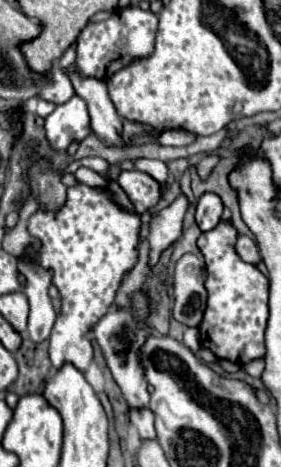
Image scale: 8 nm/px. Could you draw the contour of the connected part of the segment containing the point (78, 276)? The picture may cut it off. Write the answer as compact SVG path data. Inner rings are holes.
M85 183L67 187L67 199L61 209L39 209L29 217L31 237L41 241L37 251L39 267L53 271L51 283L59 289L61 311L49 337L49 357L53 367L73 363L85 371L93 359L93 347L87 331L107 313L121 287L123 277L135 267L139 253L141 217L125 211L111 199L107 189L95 189Z

